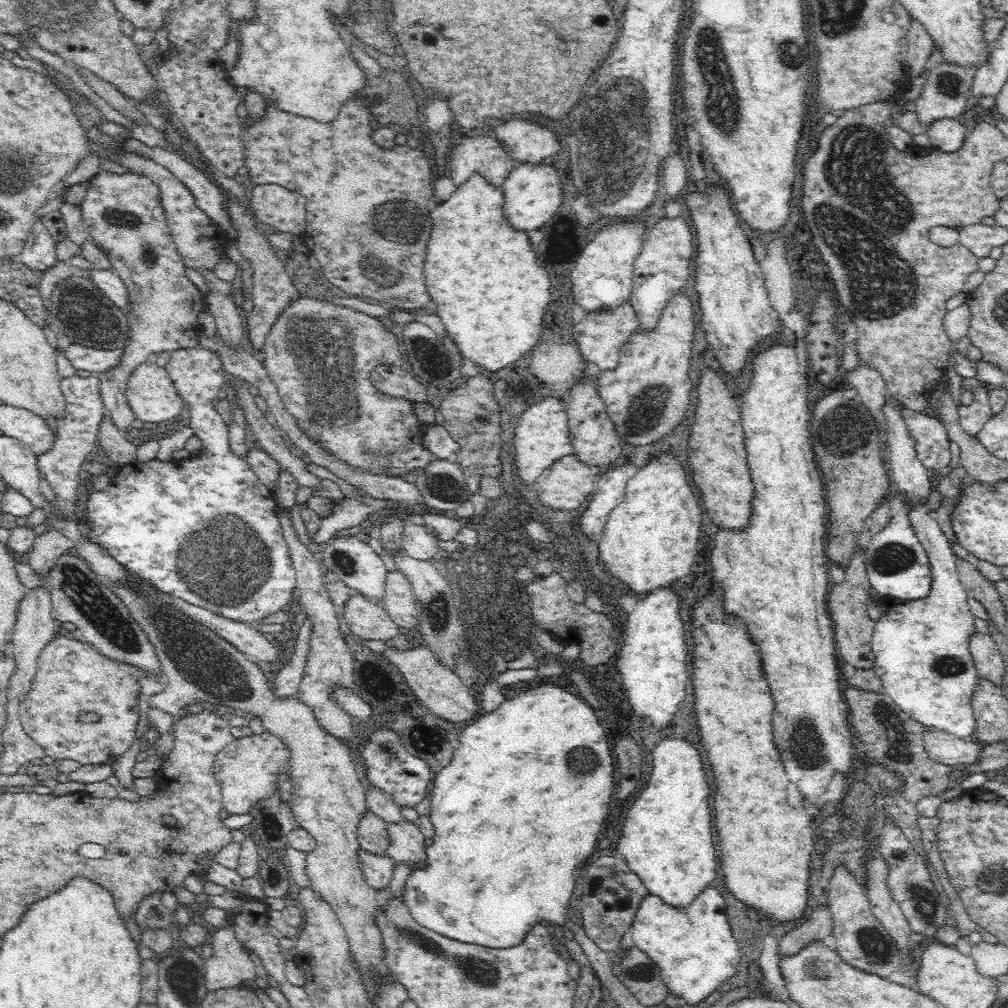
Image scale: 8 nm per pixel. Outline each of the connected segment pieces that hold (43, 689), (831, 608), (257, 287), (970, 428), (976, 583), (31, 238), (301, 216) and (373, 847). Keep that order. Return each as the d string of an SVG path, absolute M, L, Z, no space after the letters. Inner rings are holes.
M61 632L56 638L52 638L42 648L38 656L37 671L32 680L31 690L20 702L19 719L24 732L34 742L44 749L45 755L52 759L72 760L84 764L110 763L115 757L122 755L130 748L135 738L136 726L138 726L138 703L140 702L140 680L149 678L150 671L140 666L133 666L121 660L109 658L91 648L90 645L79 642L74 637ZM76 710L92 710L98 714L100 728L92 728L92 724L86 722L74 722ZM103 732L105 740L100 742L94 738L94 734Z
M857 549L844 568L845 580L830 585L827 592L827 611L833 623L834 643L837 656L847 664L860 670L870 670L874 666L871 640L874 621L867 613L867 590L872 587L865 573L864 549Z
M230 196L230 198L233 202L228 208L231 212L233 226L238 229L238 248L254 269L252 278L248 283L249 292L252 296L252 310L246 314L246 328L248 328L249 350L256 353L258 349L263 348L266 335L274 326L274 320L276 320L278 313L292 298L296 298L299 292L283 265L273 253L274 248L268 248L269 244L266 242L265 237L254 230L254 223L246 215L244 207L236 201L235 196Z
M977 386L973 391L973 402L965 407L958 407L958 415L960 416L960 426L966 433L972 436L984 426L984 422L988 422L994 416L988 408L988 392L989 389Z
M959 562L959 579L966 589L967 596L979 600L988 613L988 623L998 632L1007 633L1006 611L994 582L988 580L972 564Z
M36 222L25 238L22 250L13 259L28 266L30 270L44 271L52 268L57 261L52 236L40 222Z
M278 184L255 185L249 204L261 222L292 236L300 236L306 231L305 196Z
M370 812L360 819L357 828L357 844L363 852L387 856L390 839L387 823Z

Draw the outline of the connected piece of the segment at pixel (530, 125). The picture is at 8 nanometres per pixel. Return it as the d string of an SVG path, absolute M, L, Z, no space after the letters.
M510 118L494 125L497 139L515 163L544 161L560 151L559 138L540 120Z

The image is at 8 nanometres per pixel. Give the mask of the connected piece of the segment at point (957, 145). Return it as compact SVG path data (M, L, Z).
M944 119L926 126L926 134L933 148L942 152L957 152L963 148L965 127L955 119Z

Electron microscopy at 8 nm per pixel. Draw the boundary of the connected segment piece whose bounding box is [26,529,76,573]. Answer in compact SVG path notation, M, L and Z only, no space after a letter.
M46 530L40 536L34 537L32 547L26 552L26 560L38 573L45 573L63 552L74 551L75 547L76 544L61 531Z

